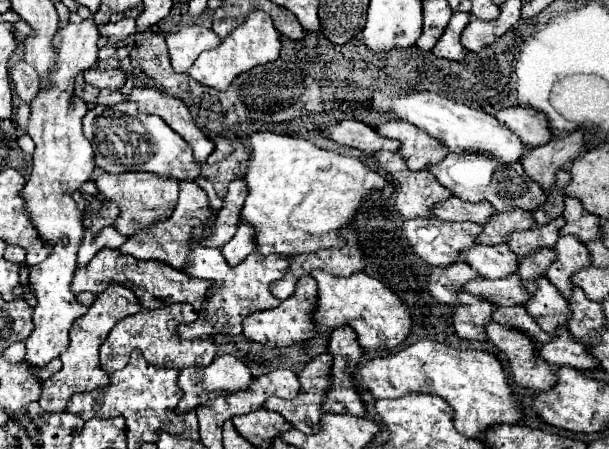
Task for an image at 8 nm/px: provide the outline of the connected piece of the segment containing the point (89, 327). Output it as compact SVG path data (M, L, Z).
M112 284L102 294L98 294L96 302L74 324L74 334L70 336L70 346L60 356L60 360L64 364L62 370L58 374L52 374L52 378L48 378L46 382L42 382L42 396L40 396L38 402L46 412L64 412L74 394L90 392L90 390L108 386L110 376L100 368L98 350L100 350L102 342L106 340L108 332L114 328L114 324L118 320L122 320L122 318L126 318L130 314L136 314L140 310L142 310L142 306L140 306L136 294L130 288L124 288L120 284Z

